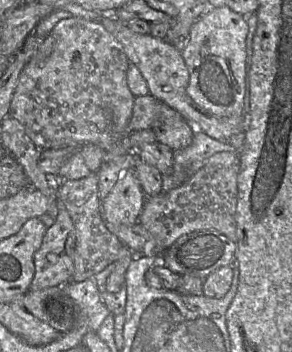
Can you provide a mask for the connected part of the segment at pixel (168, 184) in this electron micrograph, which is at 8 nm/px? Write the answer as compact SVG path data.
M193 127L189 146L173 151L173 170L162 175L162 191L173 190L190 179L217 152L235 151L233 146L209 137Z

